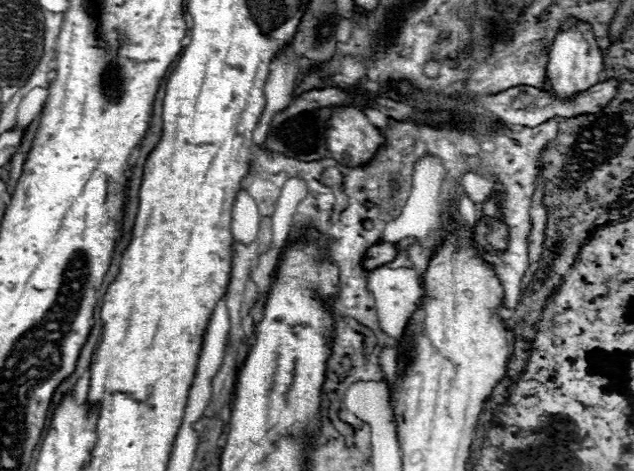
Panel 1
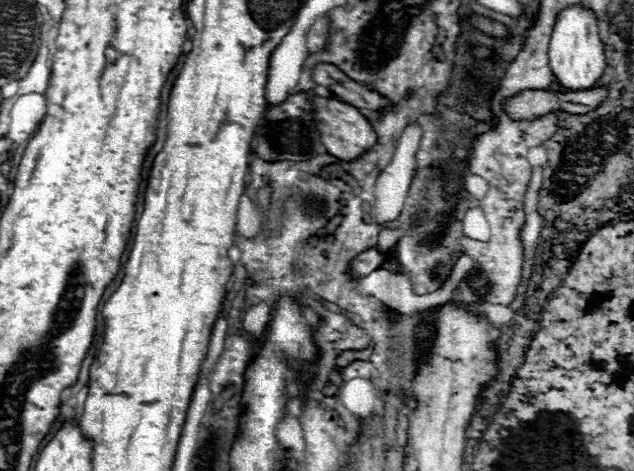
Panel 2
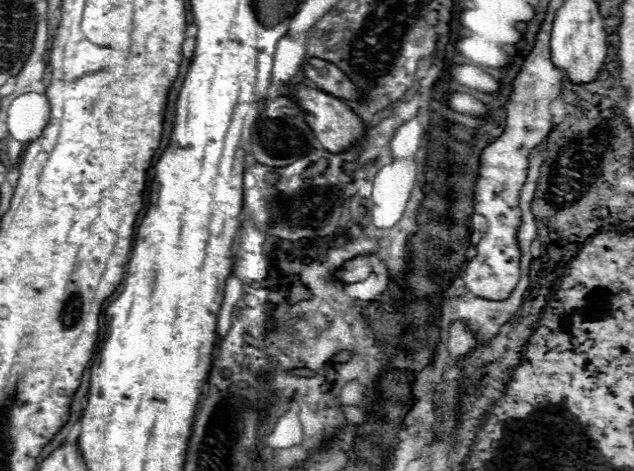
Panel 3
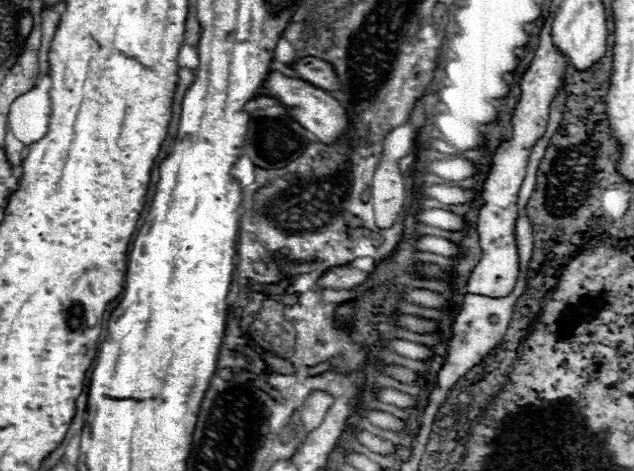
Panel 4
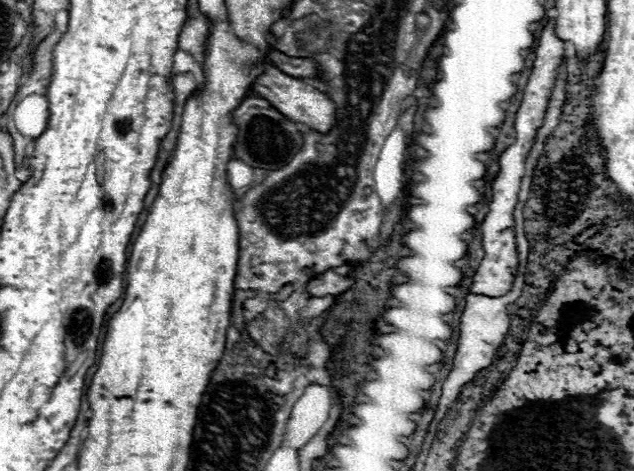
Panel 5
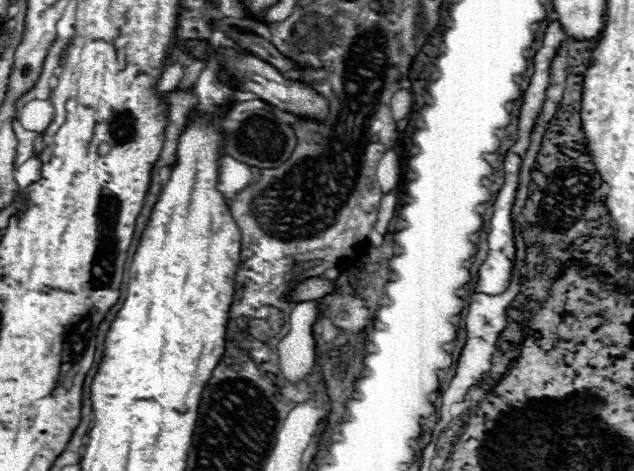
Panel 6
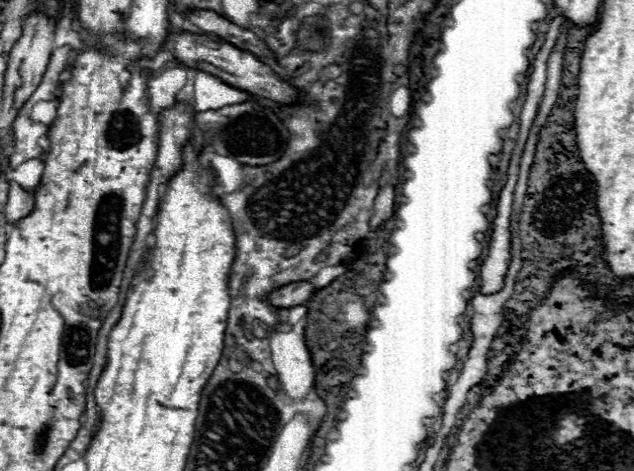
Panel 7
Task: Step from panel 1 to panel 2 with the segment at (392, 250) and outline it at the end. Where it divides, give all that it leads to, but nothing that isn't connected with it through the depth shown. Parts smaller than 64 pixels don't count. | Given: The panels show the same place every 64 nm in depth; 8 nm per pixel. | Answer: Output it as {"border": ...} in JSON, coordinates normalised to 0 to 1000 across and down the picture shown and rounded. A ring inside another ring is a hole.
{"border":[[[584,527],[584,531],[571,535],[568,544],[562,544],[562,548],[555,552],[555,582],[571,590],[571,586],[584,582],[587,573],[593,573],[596,565],[603,565],[606,556],[612,556],[612,552],[615,552],[615,539],[603,539],[603,535],[596,535],[596,531]]]}

